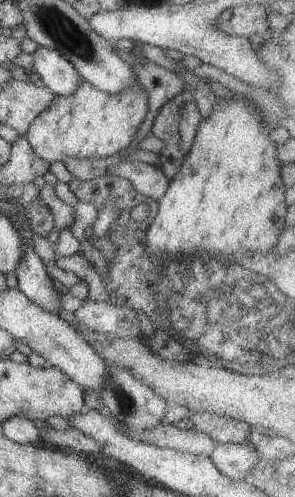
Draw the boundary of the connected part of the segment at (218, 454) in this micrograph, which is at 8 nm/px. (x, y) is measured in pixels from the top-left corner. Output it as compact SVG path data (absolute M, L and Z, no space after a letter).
M248 442L243 445L219 443L209 457L223 475L236 481L243 479L246 470L253 467L262 456Z

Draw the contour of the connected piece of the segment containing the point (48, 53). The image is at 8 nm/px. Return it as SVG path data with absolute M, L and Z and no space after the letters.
M39 46L38 50L32 53L33 68L42 78L44 85L55 94L70 96L77 84L82 80L76 67L59 51L45 46Z

